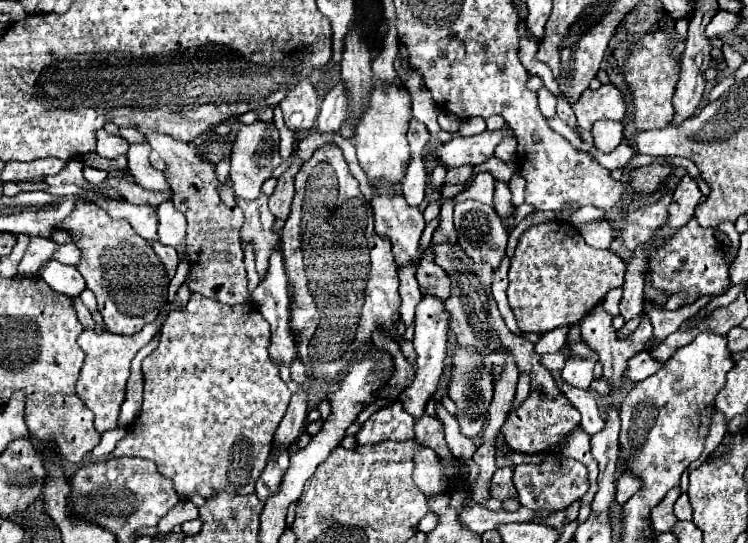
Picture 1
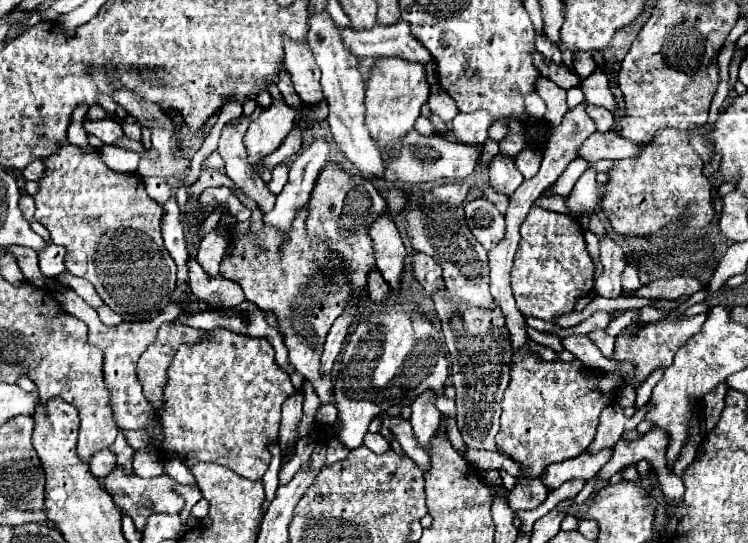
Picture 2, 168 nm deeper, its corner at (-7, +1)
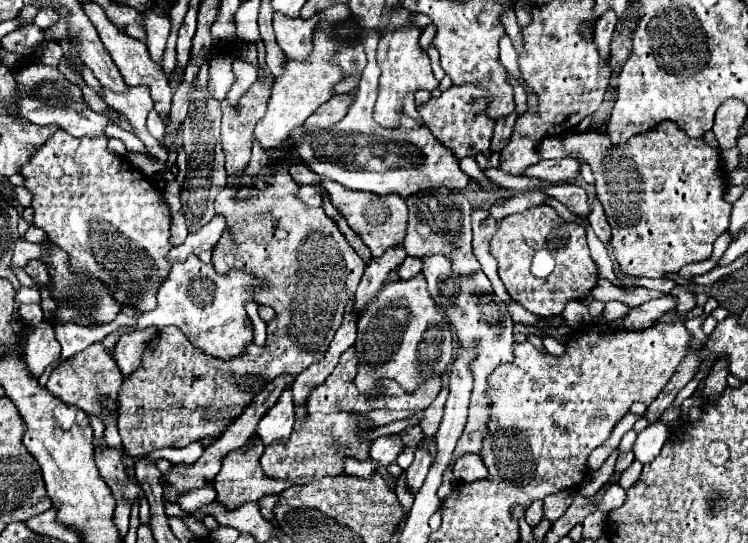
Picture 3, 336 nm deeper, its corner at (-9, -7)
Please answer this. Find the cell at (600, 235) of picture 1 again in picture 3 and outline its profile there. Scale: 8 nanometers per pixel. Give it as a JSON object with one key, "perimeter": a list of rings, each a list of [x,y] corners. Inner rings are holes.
{"perimeter":[[[597,199],[593,201],[593,211],[591,211],[591,215],[589,215],[587,221],[591,223],[591,227],[593,227],[595,235],[599,237],[599,241],[601,241],[603,245],[609,245],[611,227],[609,227],[609,223],[607,223],[607,219],[605,219],[605,213],[603,213],[603,207],[601,207],[601,203],[599,203]]]}

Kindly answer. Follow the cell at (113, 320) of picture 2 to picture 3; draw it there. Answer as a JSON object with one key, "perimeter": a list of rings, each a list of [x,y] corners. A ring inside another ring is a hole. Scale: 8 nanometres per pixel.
{"perimeter":[[[187,257],[185,261],[175,261],[169,277],[159,289],[159,305],[157,309],[142,313],[139,316],[121,313],[113,323],[103,325],[85,325],[85,337],[89,341],[101,341],[107,333],[113,333],[121,327],[134,327],[145,329],[145,327],[167,327],[175,325],[179,327],[193,345],[197,345],[207,355],[219,357],[219,359],[231,359],[243,353],[245,345],[253,339],[253,329],[245,327],[245,303],[253,299],[247,289],[251,285],[257,285],[251,275],[243,271],[229,271],[227,275],[215,273],[213,265],[205,265],[197,257]]]}

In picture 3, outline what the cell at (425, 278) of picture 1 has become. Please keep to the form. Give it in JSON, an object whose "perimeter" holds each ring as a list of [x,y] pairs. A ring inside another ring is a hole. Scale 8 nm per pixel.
{"perimeter":[[[407,257],[399,269],[399,277],[401,279],[409,279],[409,277],[415,277],[417,273],[423,271],[423,263],[419,257]]]}

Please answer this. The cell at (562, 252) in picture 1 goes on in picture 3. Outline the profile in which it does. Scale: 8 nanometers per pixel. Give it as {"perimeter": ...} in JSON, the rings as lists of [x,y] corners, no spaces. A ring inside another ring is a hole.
{"perimeter":[[[539,205],[519,215],[505,217],[499,223],[499,231],[491,245],[491,253],[499,263],[499,277],[505,289],[519,305],[539,317],[561,315],[567,301],[583,301],[597,285],[597,265],[593,263],[585,243],[585,229],[581,225],[563,221],[549,205]],[[539,249],[547,249],[555,259],[555,269],[545,279],[539,279],[531,273],[531,261]]]}

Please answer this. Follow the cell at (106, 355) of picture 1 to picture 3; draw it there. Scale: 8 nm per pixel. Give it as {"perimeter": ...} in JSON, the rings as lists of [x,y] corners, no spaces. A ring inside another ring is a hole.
{"perimeter":[[[155,327],[149,329],[137,329],[137,331],[129,331],[125,335],[121,335],[121,339],[117,339],[117,347],[113,347],[111,355],[117,363],[117,367],[121,369],[123,377],[129,377],[133,371],[137,371],[137,367],[141,365],[141,355],[147,347],[149,341],[153,341],[157,337]]]}

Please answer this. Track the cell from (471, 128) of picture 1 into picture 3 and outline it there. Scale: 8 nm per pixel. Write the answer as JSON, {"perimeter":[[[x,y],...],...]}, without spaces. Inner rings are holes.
{"perimeter":[[[663,121],[659,123],[651,133],[645,133],[645,135],[633,136],[633,139],[629,139],[627,143],[621,143],[621,145],[611,145],[607,135],[601,133],[601,131],[585,131],[585,133],[577,133],[577,131],[563,131],[561,135],[553,135],[549,139],[541,139],[541,145],[537,145],[537,155],[541,155],[541,159],[561,159],[561,157],[569,157],[571,153],[577,153],[581,157],[585,157],[593,169],[593,175],[595,175],[595,183],[597,183],[597,199],[599,203],[603,205],[605,209],[605,215],[607,215],[607,221],[611,225],[611,247],[613,247],[613,255],[615,255],[615,261],[621,269],[621,273],[625,275],[631,275],[631,277],[663,277],[665,273],[669,275],[675,275],[683,265],[687,263],[697,263],[697,261],[705,261],[711,257],[711,251],[713,251],[713,241],[727,231],[729,227],[729,215],[731,215],[731,205],[723,199],[723,193],[727,189],[727,179],[723,177],[723,167],[721,167],[721,161],[719,161],[719,153],[713,151],[709,145],[703,143],[703,139],[691,139],[687,137],[683,131],[679,131],[679,127],[673,123],[673,121]]]}

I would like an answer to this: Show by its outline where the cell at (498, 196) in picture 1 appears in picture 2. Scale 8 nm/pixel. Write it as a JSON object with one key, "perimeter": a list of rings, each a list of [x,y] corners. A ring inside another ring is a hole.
{"perimeter":[[[495,155],[489,163],[489,181],[497,193],[513,195],[515,189],[523,183],[523,175],[515,167],[515,157]]]}

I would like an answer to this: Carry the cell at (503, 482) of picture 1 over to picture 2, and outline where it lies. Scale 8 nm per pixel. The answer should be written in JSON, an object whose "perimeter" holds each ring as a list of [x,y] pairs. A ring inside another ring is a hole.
{"perimeter":[[[541,479],[517,481],[515,489],[509,493],[509,507],[513,511],[527,511],[541,505],[549,495],[549,489],[543,485]]]}

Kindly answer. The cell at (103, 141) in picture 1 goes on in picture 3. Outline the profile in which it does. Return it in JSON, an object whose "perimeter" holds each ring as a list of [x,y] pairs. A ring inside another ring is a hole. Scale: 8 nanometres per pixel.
{"perimeter":[[[31,61],[17,73],[17,83],[23,91],[17,109],[19,117],[25,117],[37,125],[59,125],[63,131],[67,131],[73,137],[105,135],[105,127],[109,119],[85,107],[81,101],[81,89],[71,81],[67,81],[59,69]]]}

